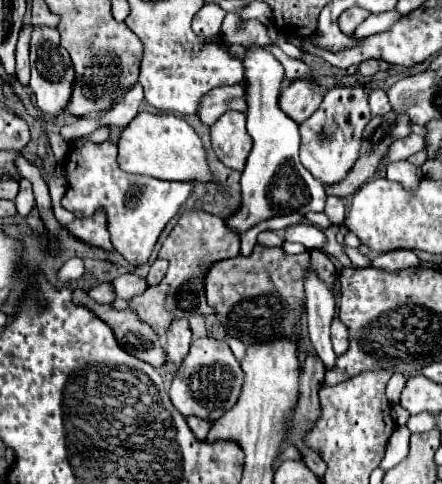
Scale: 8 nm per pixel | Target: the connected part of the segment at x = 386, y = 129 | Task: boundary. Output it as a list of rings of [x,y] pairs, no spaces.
[[[391,110],[389,114],[375,116],[363,132],[359,162],[355,164],[351,174],[347,174],[345,182],[339,182],[339,186],[329,186],[327,194],[339,196],[339,198],[355,194],[355,190],[359,190],[367,180],[375,176],[389,146],[395,140],[411,134],[411,124],[413,122],[405,112]]]

